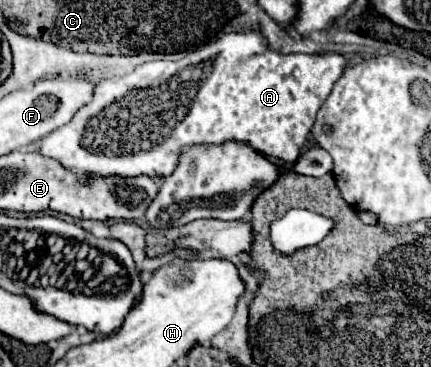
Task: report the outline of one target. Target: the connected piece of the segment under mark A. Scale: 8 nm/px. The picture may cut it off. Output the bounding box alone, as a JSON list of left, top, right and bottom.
[38,30,350,180]

